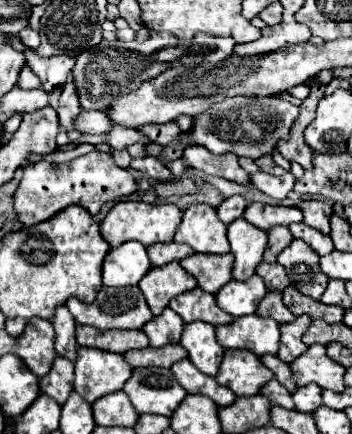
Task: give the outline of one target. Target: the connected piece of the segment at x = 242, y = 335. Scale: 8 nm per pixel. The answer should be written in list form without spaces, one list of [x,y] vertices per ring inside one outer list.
[[[258,315],[238,317],[230,325],[216,327],[216,337],[224,349],[248,349],[258,357],[276,353],[280,343],[278,323]]]

